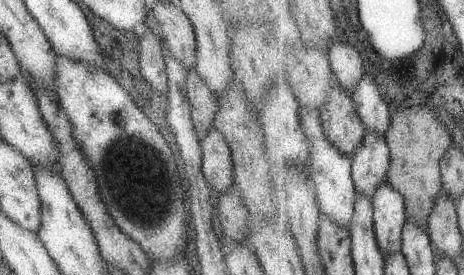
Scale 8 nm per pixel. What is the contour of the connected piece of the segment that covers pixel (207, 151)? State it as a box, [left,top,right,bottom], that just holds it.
[200,127,233,192]

